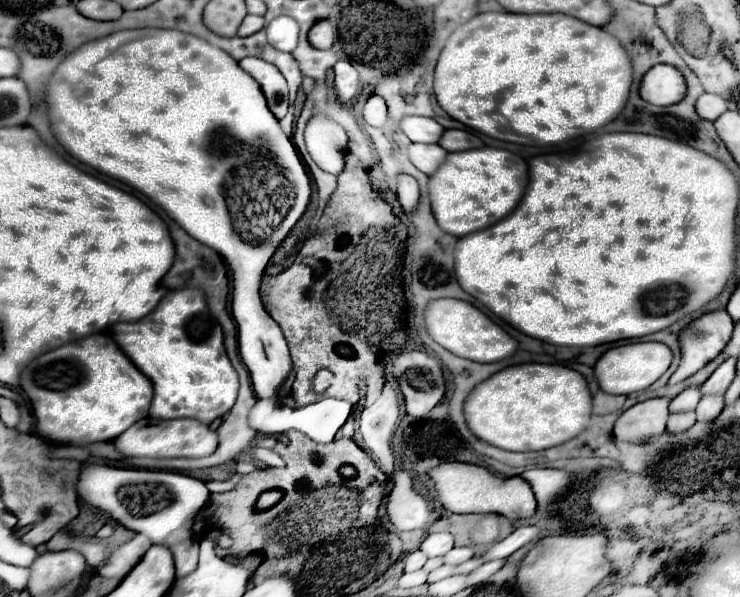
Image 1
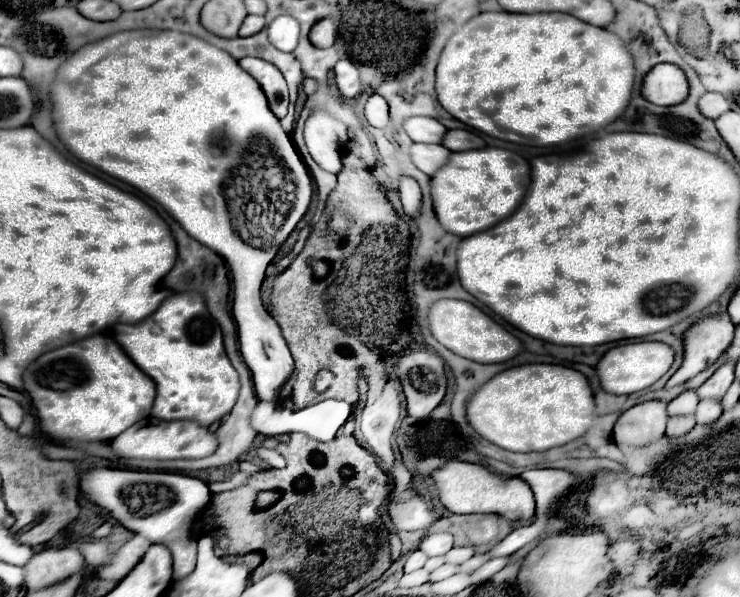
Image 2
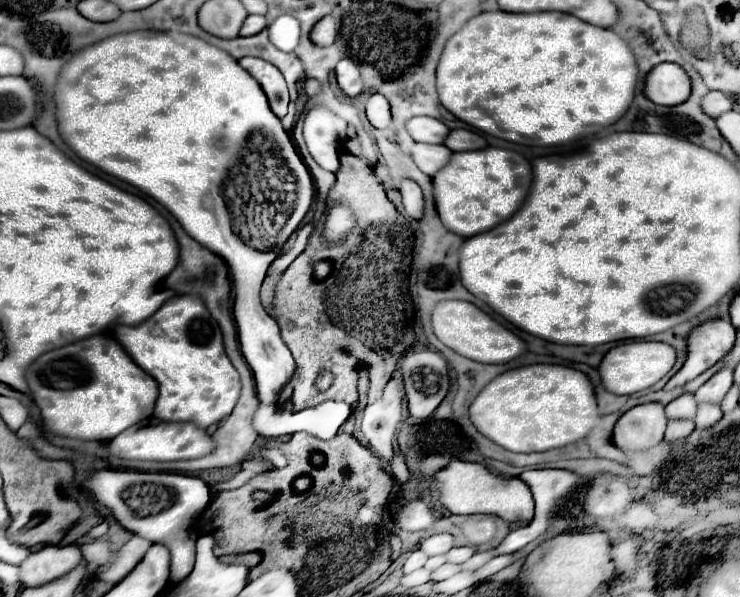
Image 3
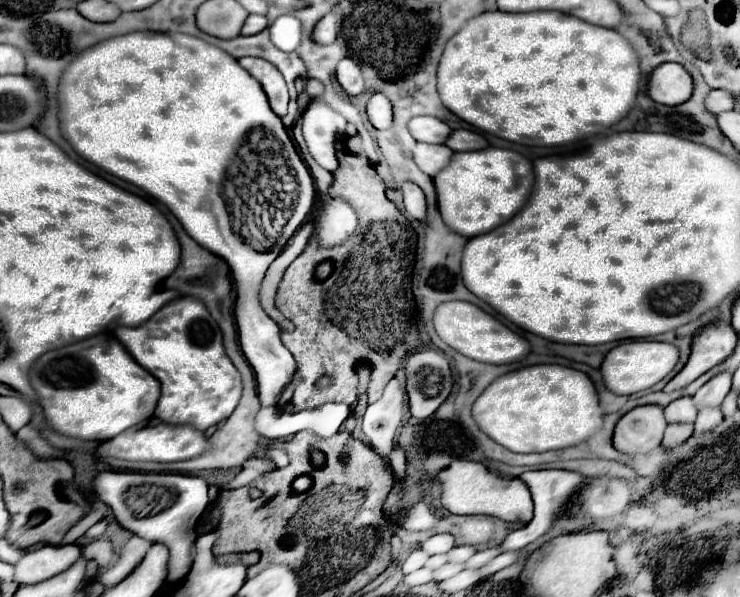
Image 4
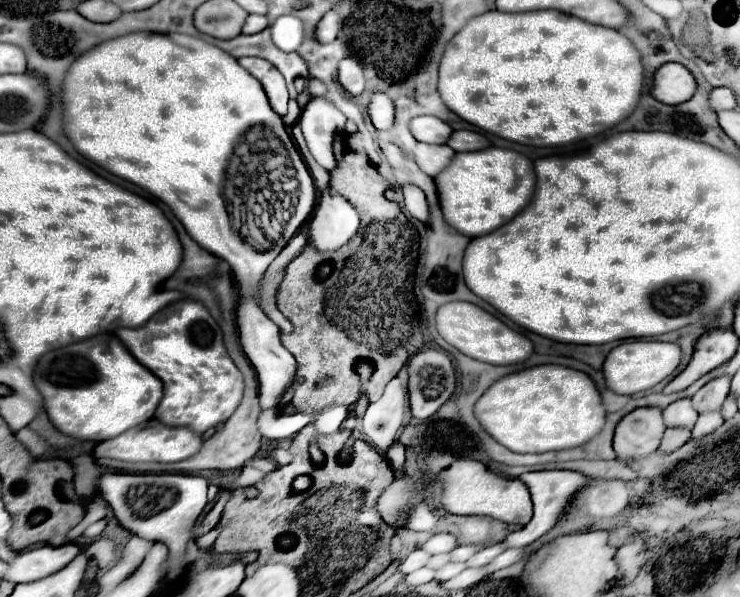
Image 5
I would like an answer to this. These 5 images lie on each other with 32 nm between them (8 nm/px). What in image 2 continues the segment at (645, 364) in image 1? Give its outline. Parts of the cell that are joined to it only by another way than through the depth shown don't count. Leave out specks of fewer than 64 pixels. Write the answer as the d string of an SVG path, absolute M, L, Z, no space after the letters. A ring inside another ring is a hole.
M630 342L610 348L598 362L600 384L610 394L634 394L660 380L674 362L674 350L664 342Z

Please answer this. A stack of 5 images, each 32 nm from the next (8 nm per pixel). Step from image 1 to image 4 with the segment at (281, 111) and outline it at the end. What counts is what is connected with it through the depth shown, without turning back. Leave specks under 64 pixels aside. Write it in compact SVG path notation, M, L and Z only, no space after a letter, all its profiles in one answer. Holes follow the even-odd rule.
M240 58L238 60L242 68L246 68L264 88L272 110L282 118L286 116L286 108L288 108L288 88L284 82L284 76L280 74L280 70L276 70L270 62L262 60L262 58Z

